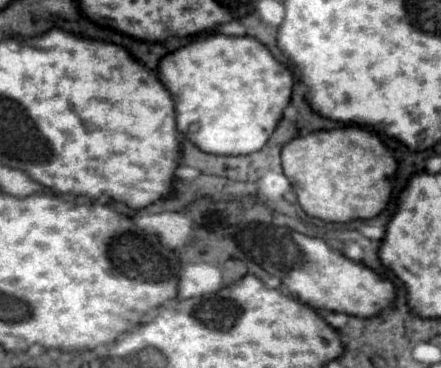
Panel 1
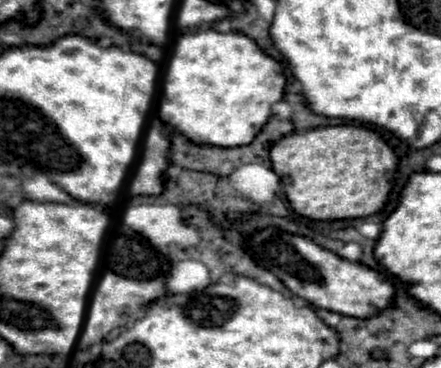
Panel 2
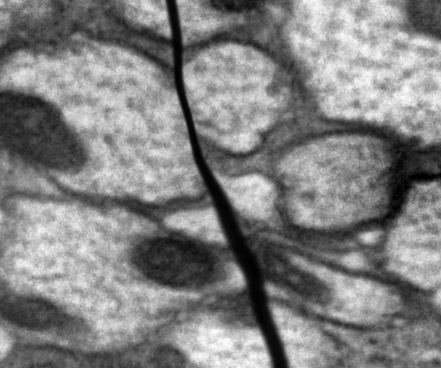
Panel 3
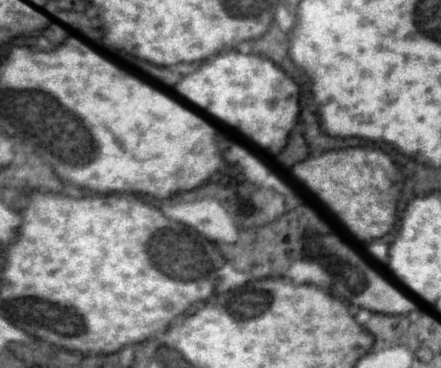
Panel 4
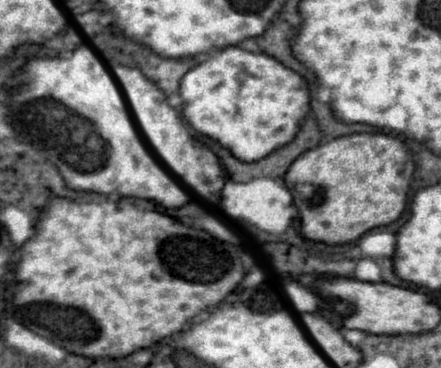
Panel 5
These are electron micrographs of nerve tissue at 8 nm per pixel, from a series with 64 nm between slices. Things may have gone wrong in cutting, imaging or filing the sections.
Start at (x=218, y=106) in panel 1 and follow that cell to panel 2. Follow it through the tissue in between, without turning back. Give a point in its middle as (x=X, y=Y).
(x=215, y=88)

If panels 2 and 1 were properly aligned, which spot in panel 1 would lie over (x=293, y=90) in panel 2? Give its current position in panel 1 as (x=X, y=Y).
(x=306, y=94)

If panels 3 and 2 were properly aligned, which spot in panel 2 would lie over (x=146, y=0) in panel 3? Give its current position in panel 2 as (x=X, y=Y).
(x=152, y=10)

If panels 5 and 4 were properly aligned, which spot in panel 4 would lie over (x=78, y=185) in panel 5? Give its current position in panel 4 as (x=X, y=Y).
(x=71, y=183)

